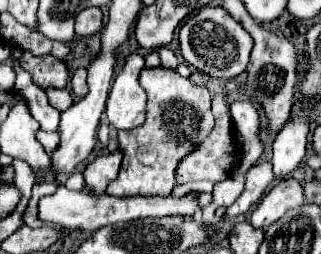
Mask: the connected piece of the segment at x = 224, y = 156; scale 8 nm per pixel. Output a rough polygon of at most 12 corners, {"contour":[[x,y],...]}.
{"contour":[[215,93],[215,125],[177,165],[177,185],[219,183],[237,165],[229,97]]}

